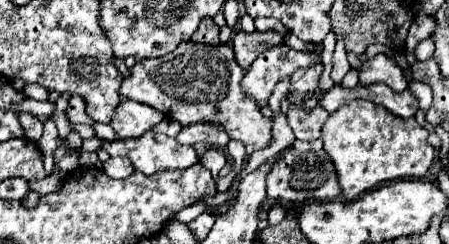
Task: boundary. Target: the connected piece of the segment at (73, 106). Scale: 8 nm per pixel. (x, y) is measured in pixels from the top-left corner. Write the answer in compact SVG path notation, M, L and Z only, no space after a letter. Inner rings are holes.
M70 97L70 101L68 101L68 109L66 109L66 117L68 117L68 121L72 123L72 125L92 125L94 121L86 115L86 111L84 111L84 101L82 101L82 97Z

